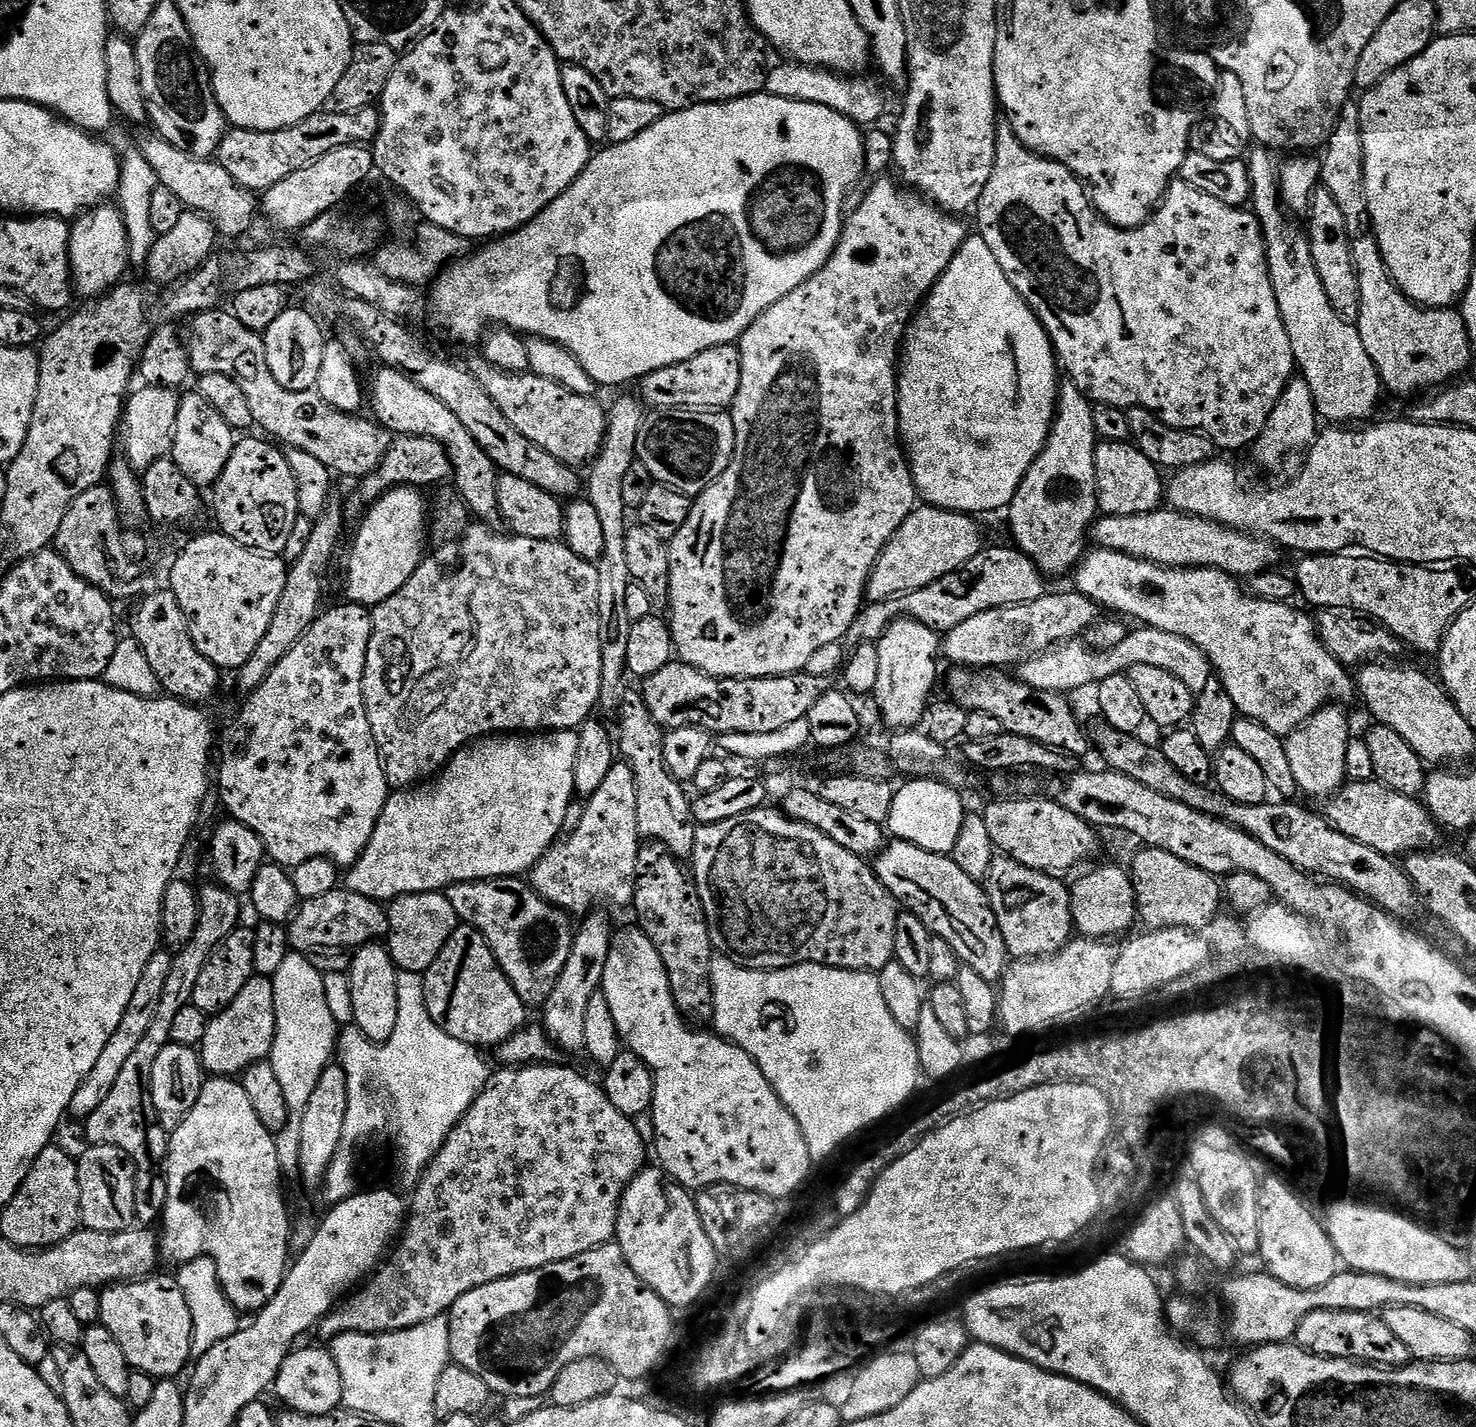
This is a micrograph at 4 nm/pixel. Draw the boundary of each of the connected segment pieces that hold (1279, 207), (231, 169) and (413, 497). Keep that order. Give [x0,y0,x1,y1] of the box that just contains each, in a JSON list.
[[1246,150,1382,426],[214,107,380,194],[343,486,430,606]]

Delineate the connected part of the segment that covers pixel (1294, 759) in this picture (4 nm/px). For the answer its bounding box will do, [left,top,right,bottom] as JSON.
[1284,706,1350,798]

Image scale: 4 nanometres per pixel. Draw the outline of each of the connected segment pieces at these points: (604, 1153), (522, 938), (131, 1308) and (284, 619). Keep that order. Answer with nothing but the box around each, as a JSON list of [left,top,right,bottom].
[[318,1062,650,1342],[446,878,574,1006],[100,1274,193,1378],[236,502,346,694]]

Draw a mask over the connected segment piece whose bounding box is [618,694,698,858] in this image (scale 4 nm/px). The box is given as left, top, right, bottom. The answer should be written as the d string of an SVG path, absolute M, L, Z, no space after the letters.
M625 695L619 705L620 712L620 740L618 736L618 752L622 757L623 763L630 766L634 774L634 786L638 790L638 830L645 841L664 844L672 855L677 858L691 857L694 850L694 838L698 827L692 819L692 800L684 793L685 785L676 780L670 774L666 766L666 754L664 753L664 733L658 722L654 722L654 714L644 705L643 695Z

